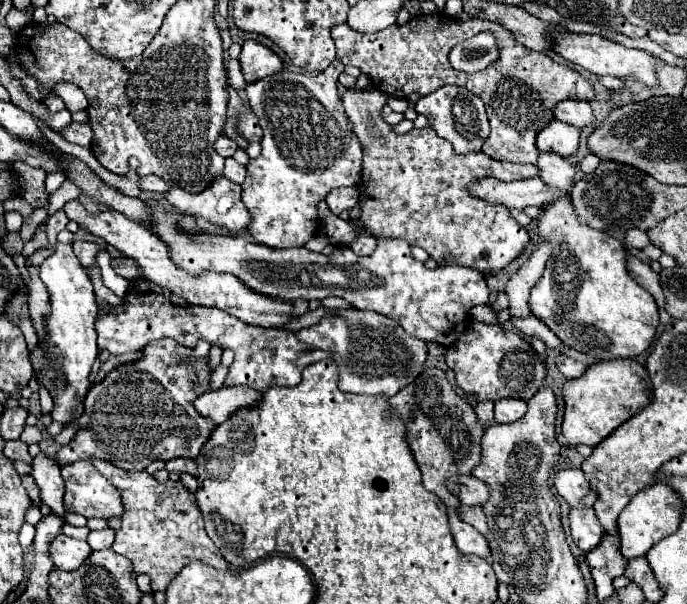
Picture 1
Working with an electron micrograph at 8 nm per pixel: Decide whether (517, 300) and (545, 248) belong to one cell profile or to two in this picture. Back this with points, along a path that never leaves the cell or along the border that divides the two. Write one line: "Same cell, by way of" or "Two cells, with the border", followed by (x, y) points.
Same cell, by way of (518, 289)

